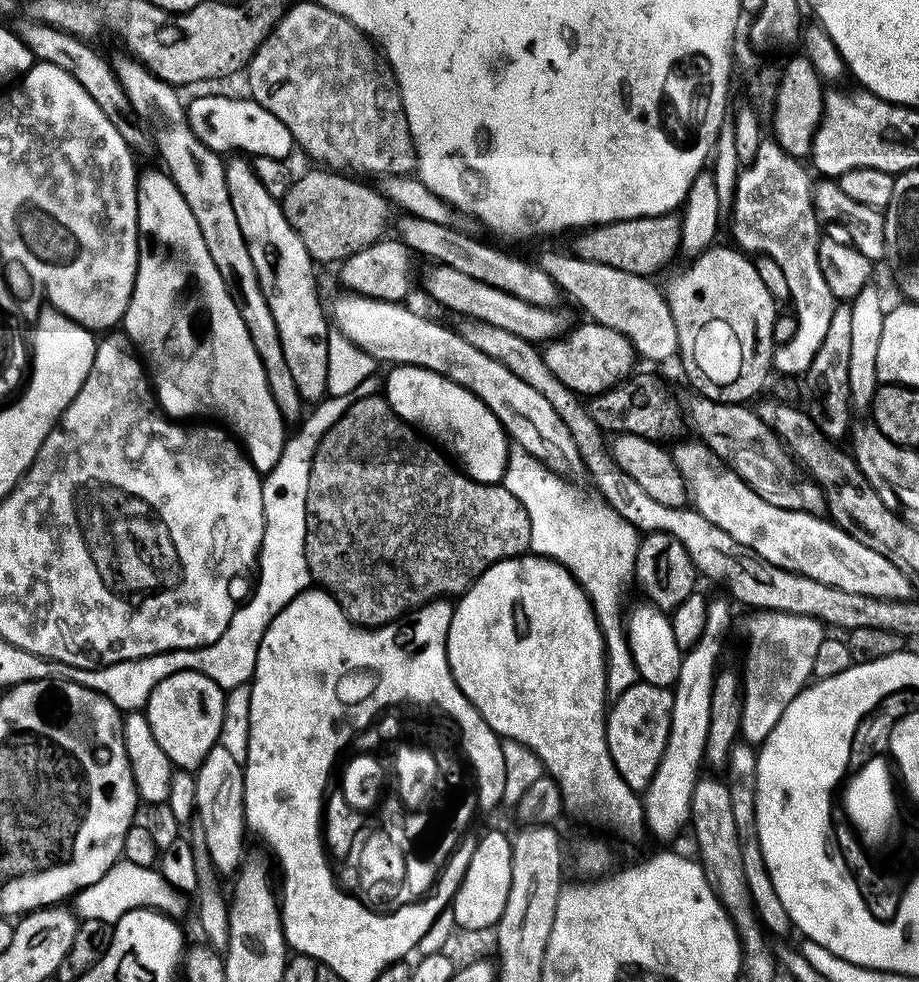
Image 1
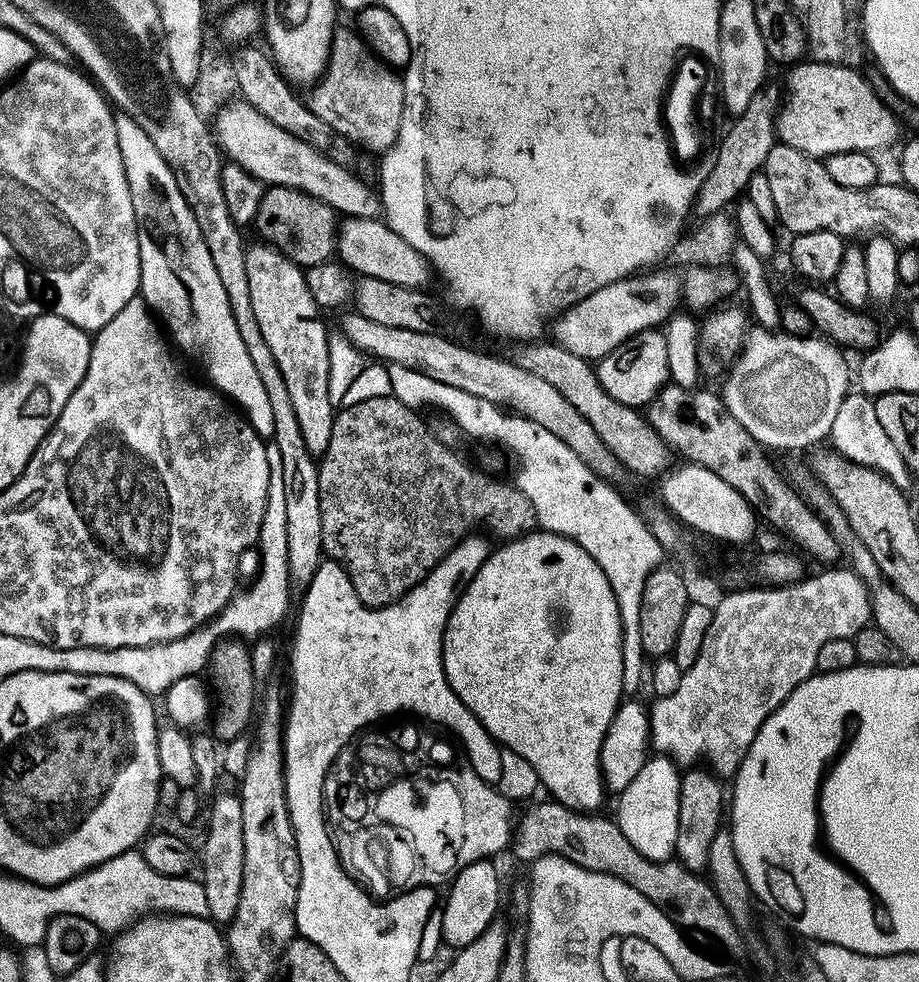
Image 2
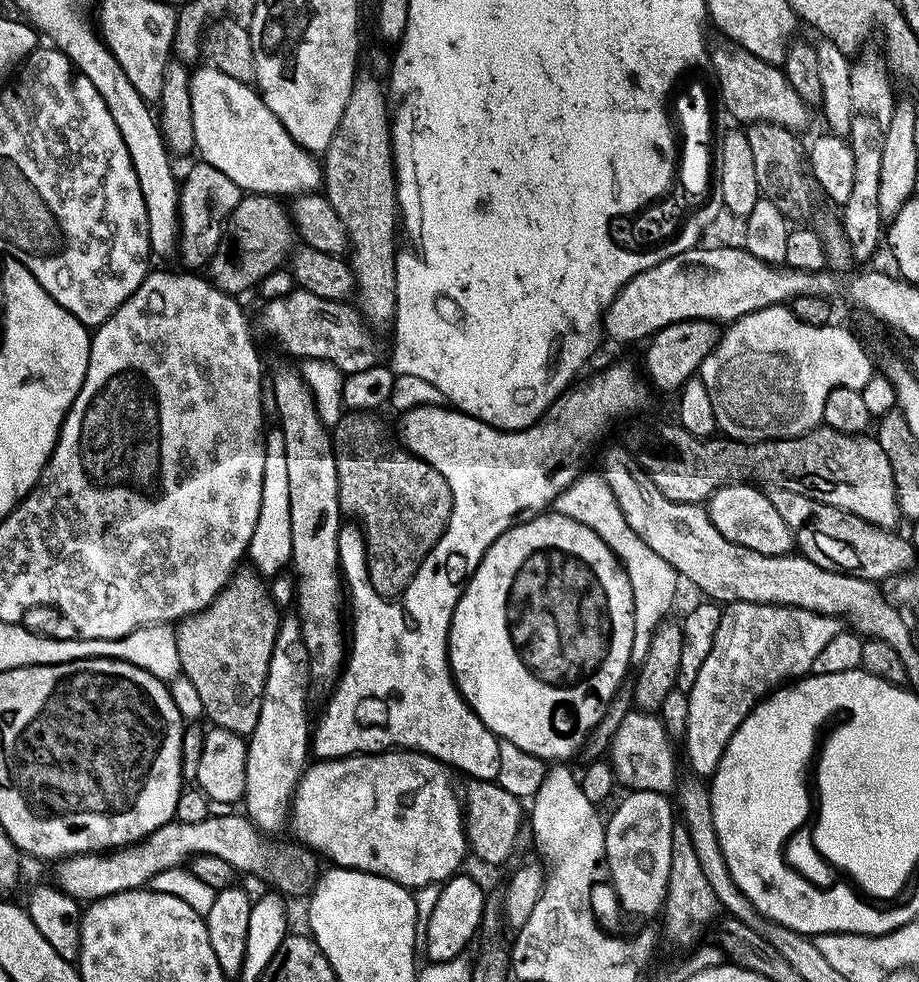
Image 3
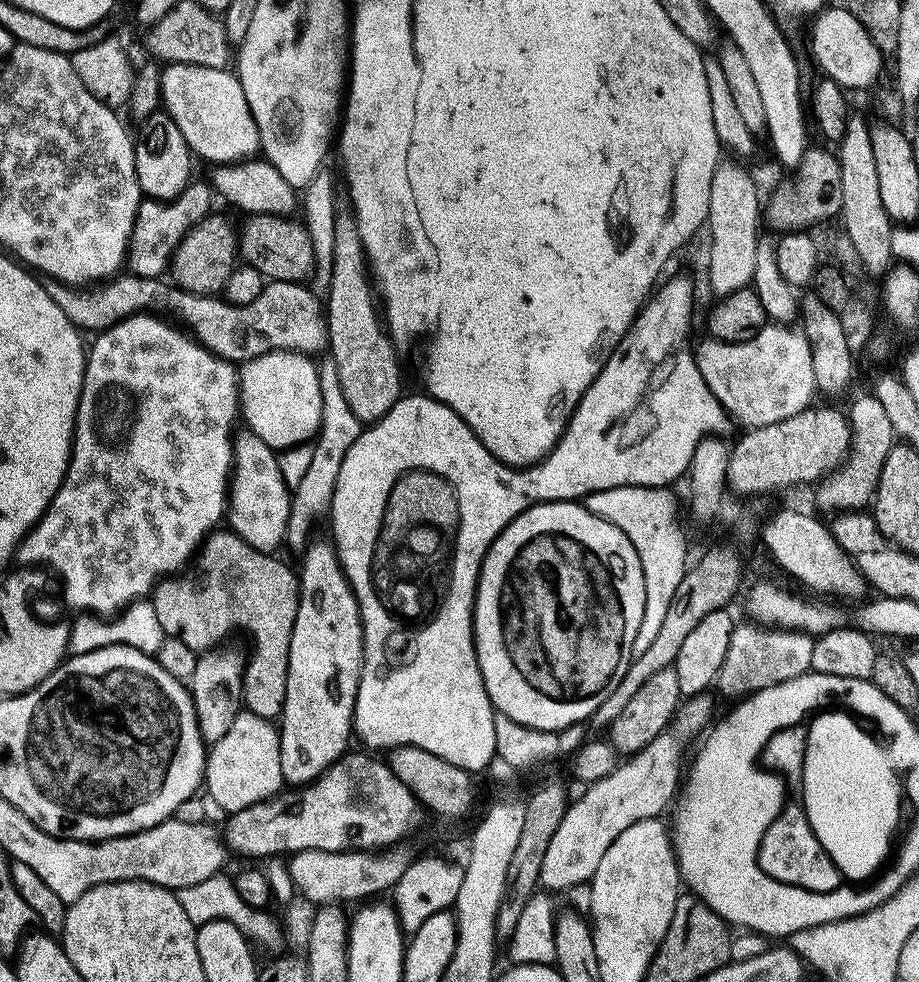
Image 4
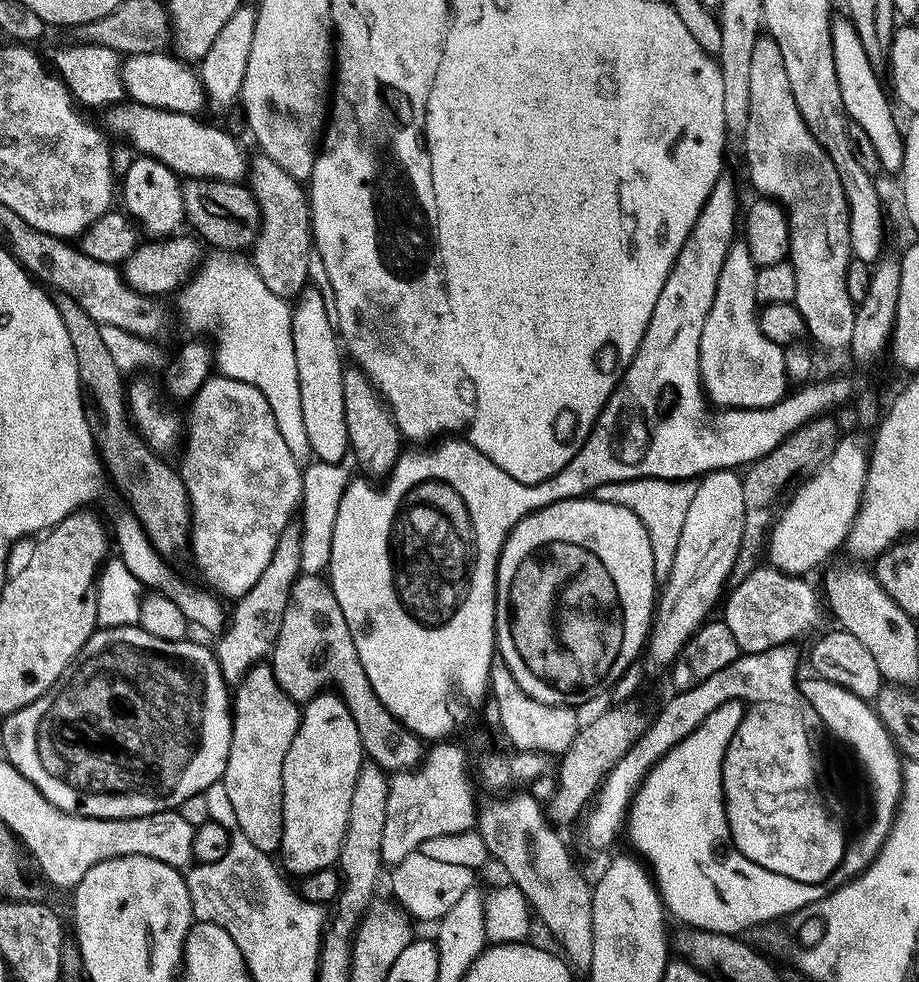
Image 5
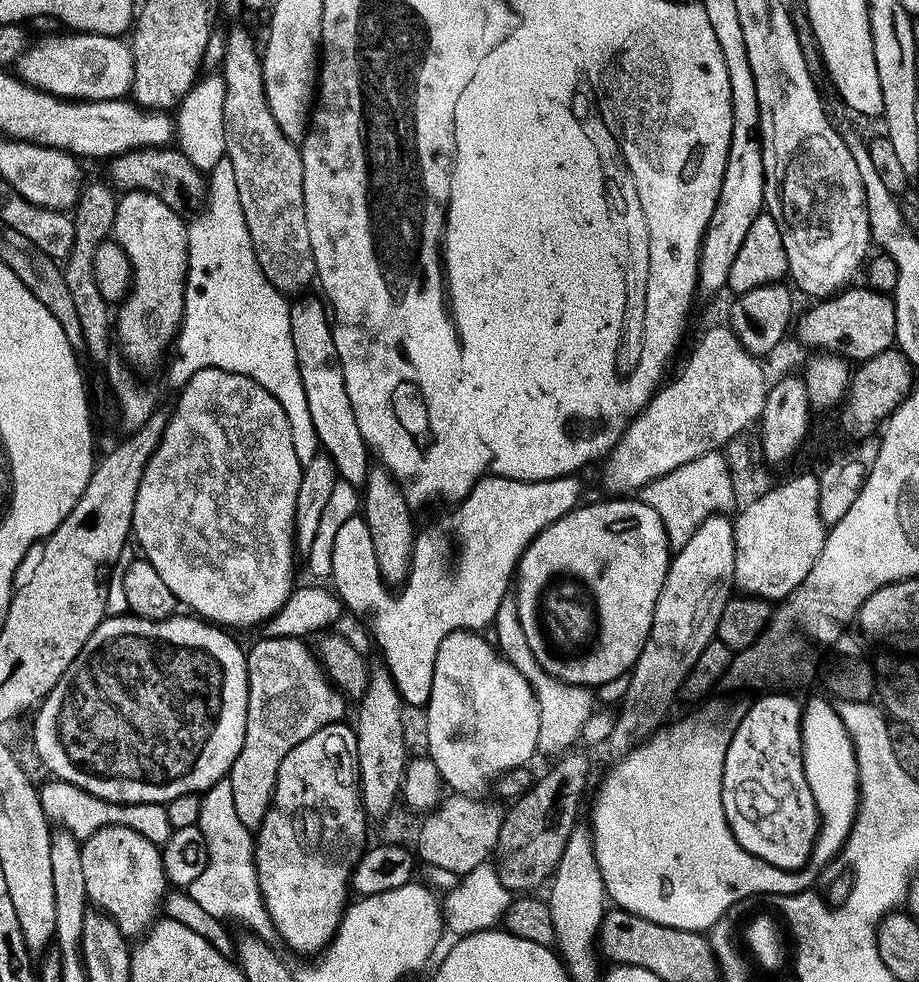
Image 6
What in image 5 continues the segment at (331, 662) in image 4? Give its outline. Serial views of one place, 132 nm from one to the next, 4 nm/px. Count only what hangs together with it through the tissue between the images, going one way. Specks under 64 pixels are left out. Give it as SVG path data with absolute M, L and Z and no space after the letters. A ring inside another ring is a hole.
M321 691L303 705L298 734L294 734L282 766L282 838L278 860L283 871L293 872L296 878L331 868L339 861L354 782L358 782L358 774L366 763L358 726L354 726L346 702L335 691L328 691Z

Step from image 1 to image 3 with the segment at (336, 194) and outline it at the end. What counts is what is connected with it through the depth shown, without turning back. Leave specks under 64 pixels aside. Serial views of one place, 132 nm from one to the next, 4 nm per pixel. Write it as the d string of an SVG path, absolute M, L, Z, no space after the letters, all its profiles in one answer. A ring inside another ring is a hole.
M244 194L237 206L227 216L226 235L221 239L220 246L212 256L206 272L216 287L227 292L230 296L239 297L240 292L246 291L247 288L255 289L263 278L270 275L272 271L283 269L289 263L297 244L298 233L292 222L292 213L286 207L283 199L275 196Z

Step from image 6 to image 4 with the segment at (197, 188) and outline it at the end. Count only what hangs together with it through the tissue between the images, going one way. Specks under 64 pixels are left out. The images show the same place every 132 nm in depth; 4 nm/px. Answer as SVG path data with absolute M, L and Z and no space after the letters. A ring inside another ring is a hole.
M249 215L248 220L242 224L240 237L238 240L238 256L245 265L256 267L263 276L265 281L271 282L281 280L282 282L304 282L312 276L316 268L314 246L311 244L311 238L303 223L295 224L295 219L287 216L258 216Z

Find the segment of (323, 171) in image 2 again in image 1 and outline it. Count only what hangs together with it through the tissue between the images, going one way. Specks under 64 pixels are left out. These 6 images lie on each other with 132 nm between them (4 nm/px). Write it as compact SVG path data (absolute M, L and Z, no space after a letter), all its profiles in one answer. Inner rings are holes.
M401 215L396 228L399 239L411 249L413 253L429 256L429 261L445 264L454 270L462 270L462 274L470 274L470 278L478 278L478 282L486 282L486 286L494 286L498 290L506 290L506 294L514 294L534 306L551 308L562 296L549 274L540 269L539 263L522 260L518 256L511 256L500 248L491 248L480 240L475 240L475 235L461 231L458 227L439 225L433 221L426 221L412 215Z

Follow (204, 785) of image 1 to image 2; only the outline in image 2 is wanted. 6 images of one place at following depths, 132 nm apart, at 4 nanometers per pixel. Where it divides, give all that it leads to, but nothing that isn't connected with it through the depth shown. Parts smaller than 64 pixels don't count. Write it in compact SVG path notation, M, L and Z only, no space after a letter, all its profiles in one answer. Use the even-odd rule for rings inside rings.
M217 795L208 816L208 833L204 836L204 876L208 916L217 925L232 923L238 910L238 898L242 898L242 866L244 865L244 843L242 842L242 806L239 795Z

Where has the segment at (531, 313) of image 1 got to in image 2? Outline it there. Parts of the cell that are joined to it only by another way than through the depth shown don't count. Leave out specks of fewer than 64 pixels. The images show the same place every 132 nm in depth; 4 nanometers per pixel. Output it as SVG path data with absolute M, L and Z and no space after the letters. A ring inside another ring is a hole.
M344 216L336 233L336 252L339 263L356 271L357 277L382 278L382 282L394 282L394 286L423 289L430 276L428 259L421 254L412 241L407 241L390 228L383 219ZM656 270L645 271L648 272L645 276L633 274L623 280L615 280L610 286L602 286L594 290L594 294L583 296L577 304L564 309L554 320L556 325L552 332L556 335L553 336L555 343L570 350L570 354L578 354L578 358L598 362L630 337L663 325L677 307L680 280L672 270L652 271Z

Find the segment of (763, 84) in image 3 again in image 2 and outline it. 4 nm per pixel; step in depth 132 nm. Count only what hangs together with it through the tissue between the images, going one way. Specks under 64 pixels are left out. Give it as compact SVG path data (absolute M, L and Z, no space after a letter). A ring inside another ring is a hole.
M809 59L795 65L792 77L788 80L786 99L776 118L776 134L779 143L794 146L794 150L802 150L807 156L823 158L842 154L843 152L879 153L879 148L888 148L900 136L901 121L891 107L880 101L872 84L860 72L847 68L847 63L820 64Z

